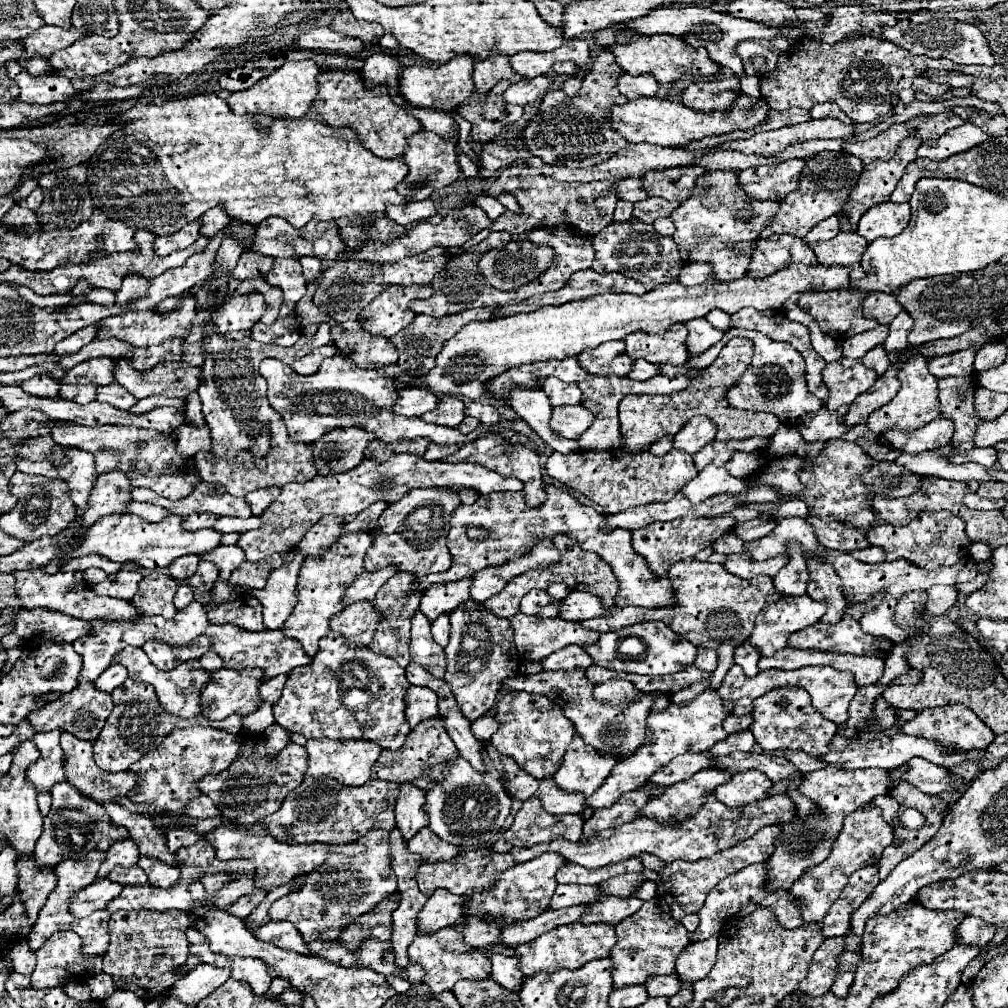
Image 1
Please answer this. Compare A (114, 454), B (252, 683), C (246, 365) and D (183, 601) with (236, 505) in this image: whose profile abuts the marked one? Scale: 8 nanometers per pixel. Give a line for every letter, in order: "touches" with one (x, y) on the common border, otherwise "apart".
A: touches (165, 497)
B: apart
C: touches (224, 487)
D: apart

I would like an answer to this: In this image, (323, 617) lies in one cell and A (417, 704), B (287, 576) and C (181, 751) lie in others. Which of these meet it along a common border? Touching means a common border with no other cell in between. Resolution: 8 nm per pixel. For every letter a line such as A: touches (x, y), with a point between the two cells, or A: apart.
A: apart
B: touches (296, 592)
C: apart

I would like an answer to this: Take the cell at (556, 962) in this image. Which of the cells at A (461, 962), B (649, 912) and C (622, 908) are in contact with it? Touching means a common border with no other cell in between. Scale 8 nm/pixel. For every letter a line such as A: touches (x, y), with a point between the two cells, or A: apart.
A: apart
B: touches (615, 941)
C: touches (597, 922)

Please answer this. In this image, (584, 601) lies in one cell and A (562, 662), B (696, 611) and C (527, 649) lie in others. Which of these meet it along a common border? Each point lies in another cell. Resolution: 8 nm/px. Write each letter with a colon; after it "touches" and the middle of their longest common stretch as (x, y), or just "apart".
A: apart
B: touches (594, 616)
C: touches (568, 620)

